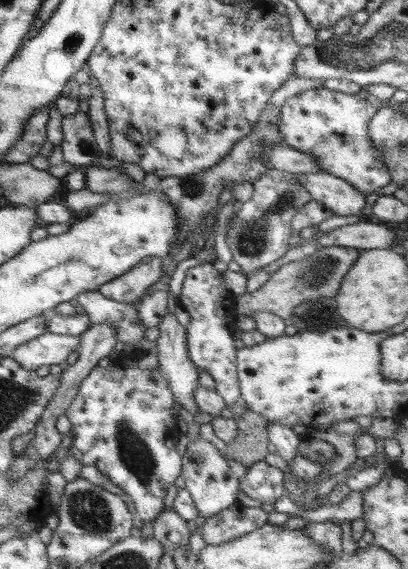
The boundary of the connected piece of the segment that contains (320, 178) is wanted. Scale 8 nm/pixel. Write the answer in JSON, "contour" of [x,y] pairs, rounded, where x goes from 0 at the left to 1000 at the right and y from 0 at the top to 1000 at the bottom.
{"contour":[[[777,302],[738,306],[743,327],[762,337],[762,348],[816,369],[816,380],[880,380],[895,366],[895,337],[855,323],[846,313]]]}

